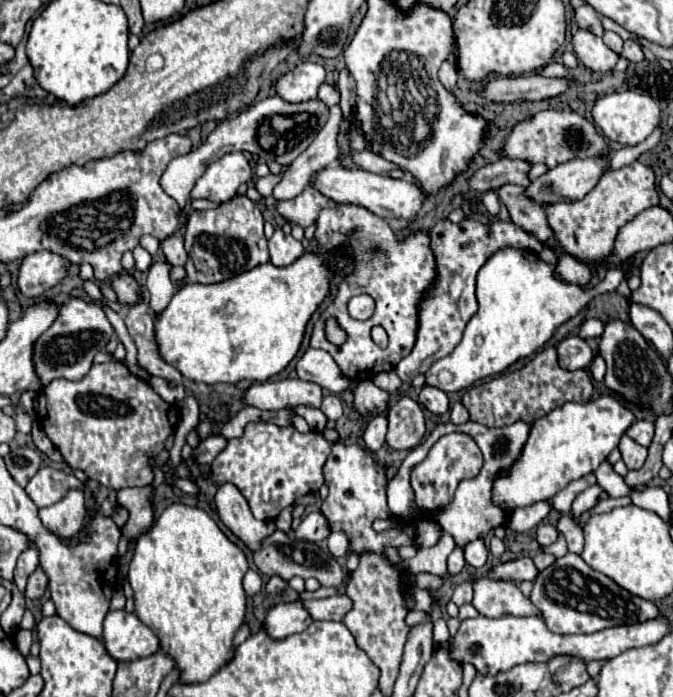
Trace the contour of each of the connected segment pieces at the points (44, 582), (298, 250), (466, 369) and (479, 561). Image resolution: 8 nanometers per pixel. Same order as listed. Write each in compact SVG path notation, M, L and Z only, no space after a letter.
M38 566L28 578L28 586L26 586L24 594L26 594L26 598L32 598L32 600L42 598L46 592L46 586L48 586L48 578L46 578L44 570Z
M276 228L274 236L268 240L268 248L270 248L270 262L274 266L288 266L304 252L302 242L292 238L292 234L284 234L280 228Z
M504 248L498 250L492 258L488 258L488 262L480 268L478 272L478 284L476 284L476 298L478 298L478 312L470 318L462 342L444 358L436 360L428 372L426 372L426 384L436 386L444 392L456 392L462 390L466 386L472 386L476 380L500 374L502 370L506 370L510 364L514 364L520 358L526 358L530 354L534 354L538 348L542 348L552 336L554 332L568 322L570 318L574 318L580 310L584 310L584 306L594 298L594 296L611 292L617 289L619 284L630 274L632 270L632 260L624 262L620 268L610 267L607 269L606 275L600 284L594 287L578 286L578 284L570 284L566 280L556 278L556 266L548 264L544 260L540 260L534 252L524 252L524 250L516 250L516 248Z
M476 538L476 540L468 542L466 548L464 548L464 552L466 552L466 562L468 562L474 570L478 570L478 568L482 568L482 566L486 564L488 548L486 548L484 542L486 542L484 538Z

